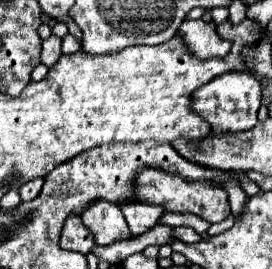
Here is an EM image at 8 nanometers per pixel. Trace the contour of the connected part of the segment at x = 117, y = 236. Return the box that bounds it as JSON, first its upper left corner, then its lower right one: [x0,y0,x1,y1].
[83,200,131,246]

